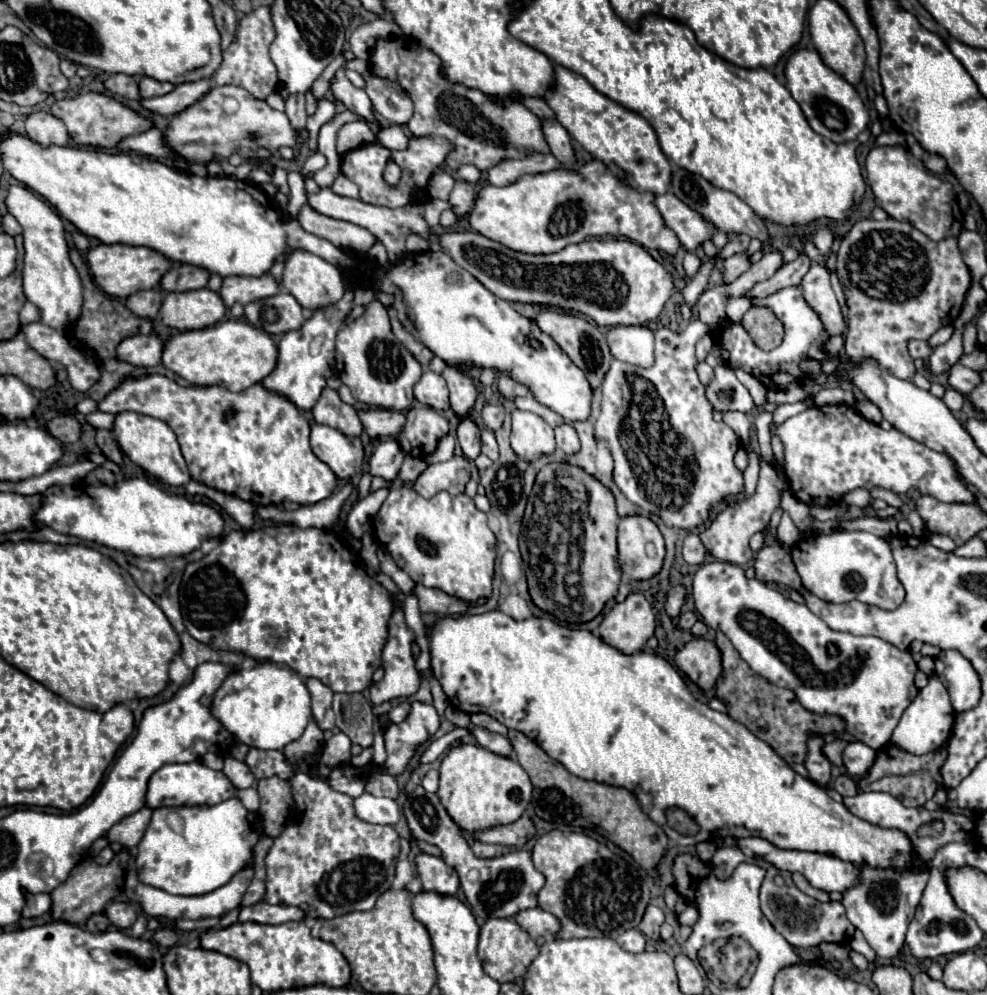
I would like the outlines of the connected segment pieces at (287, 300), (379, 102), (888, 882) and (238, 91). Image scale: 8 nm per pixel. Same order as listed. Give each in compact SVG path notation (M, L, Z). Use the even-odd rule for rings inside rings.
M288 292L250 302L244 306L244 314L252 326L268 334L284 334L300 328L304 322L298 300Z
M366 72L362 78L366 80L364 90L372 100L372 108L378 116L394 124L408 124L414 114L414 104L410 96L400 88L400 84L372 76L370 72Z
M870 866L860 868L862 886L856 886L842 896L842 904L846 908L848 920L864 934L866 942L882 960L894 958L902 946L908 930L910 919L920 903L920 896L928 882L928 872L906 872L898 874L896 870L876 870Z
M214 86L204 98L200 98L194 106L176 114L170 120L170 126L164 130L166 142L188 162L210 162L212 158L228 158L238 152L248 160L266 160L280 146L298 146L298 138L304 132L296 132L286 116L286 112L278 112L270 108L264 100L254 98L250 92L238 86ZM234 98L238 102L236 112L224 110L224 100Z

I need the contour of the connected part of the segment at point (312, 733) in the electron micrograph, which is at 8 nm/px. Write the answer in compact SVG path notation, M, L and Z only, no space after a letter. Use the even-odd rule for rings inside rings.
M310 720L304 734L298 740L290 742L282 752L284 756L288 756L288 760L292 760L292 764L300 764L308 755L320 752L322 744L324 744L324 732L318 728L314 720Z

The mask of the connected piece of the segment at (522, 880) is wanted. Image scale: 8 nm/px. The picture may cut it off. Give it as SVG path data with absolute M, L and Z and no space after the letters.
M422 786L408 794L404 802L404 814L408 820L410 832L428 844L434 844L442 850L442 860L452 866L460 876L460 886L466 894L472 912L478 918L514 918L518 912L538 906L538 892L544 886L546 878L534 868L532 856L526 850L510 850L508 854L496 858L476 858L470 844L466 842L458 824L448 816L446 808L436 794L426 792Z

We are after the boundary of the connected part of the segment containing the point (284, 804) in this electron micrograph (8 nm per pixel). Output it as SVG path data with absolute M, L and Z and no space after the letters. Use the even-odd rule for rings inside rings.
M272 776L272 778L264 778L258 782L258 794L262 800L260 808L258 808L262 828L268 836L278 836L282 832L288 812L294 804L290 786L286 780Z

